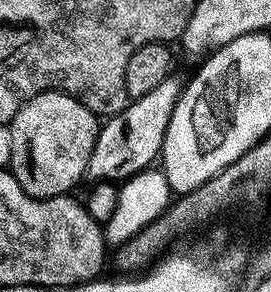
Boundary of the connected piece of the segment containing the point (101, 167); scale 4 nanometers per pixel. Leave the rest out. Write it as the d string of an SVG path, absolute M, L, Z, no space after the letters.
M172 78L166 80L164 86L152 90L148 98L131 102L119 116L109 117L101 125L88 173L91 181L99 185L125 182L159 163L157 160L160 160L162 147L166 145L166 135L168 126L172 122L172 114L184 91L183 85L175 82L176 80Z

